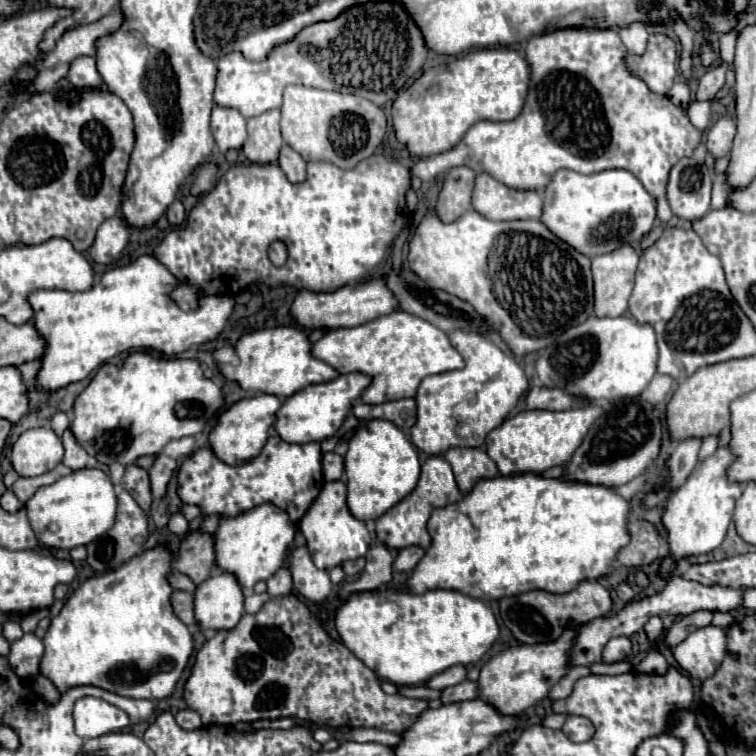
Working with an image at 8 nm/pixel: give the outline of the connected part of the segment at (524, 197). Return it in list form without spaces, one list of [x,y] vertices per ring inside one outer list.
[[[489,173],[477,175],[473,191],[473,209],[493,221],[539,219],[543,197],[539,191],[521,191],[503,185]]]

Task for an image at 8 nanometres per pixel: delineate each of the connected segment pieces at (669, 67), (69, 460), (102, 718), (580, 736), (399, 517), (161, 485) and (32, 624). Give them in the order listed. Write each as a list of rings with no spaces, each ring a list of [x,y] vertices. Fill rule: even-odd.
[[[651,35],[645,55],[629,55],[627,63],[629,69],[645,79],[649,89],[659,95],[665,95],[671,89],[679,71],[677,47],[673,39],[667,39],[665,35]]]
[[[67,429],[63,433],[63,445],[65,445],[65,457],[63,457],[63,465],[69,469],[77,470],[81,467],[101,467],[103,471],[109,471],[105,465],[97,463],[97,459],[93,459],[75,439],[75,435],[71,433],[71,429]]]
[[[97,697],[77,699],[73,719],[75,719],[75,731],[83,739],[95,739],[107,733],[115,733],[117,729],[129,725],[129,717],[121,709]]]
[[[571,715],[567,719],[567,723],[563,725],[561,729],[573,743],[583,743],[583,741],[589,741],[595,733],[591,721],[587,717],[579,717],[579,715]]]
[[[429,457],[421,467],[421,477],[417,487],[403,501],[399,501],[395,507],[391,507],[387,513],[383,513],[377,519],[377,525],[375,525],[377,539],[385,543],[389,549],[397,549],[397,551],[409,545],[419,545],[427,549],[431,545],[431,537],[427,533],[427,519],[431,511],[437,507],[455,503],[457,499],[461,499],[461,491],[457,489],[457,483],[453,479],[451,465],[443,457]]]
[[[159,455],[155,465],[149,469],[149,477],[151,477],[151,491],[153,491],[153,497],[157,499],[163,499],[165,493],[167,493],[167,485],[173,477],[177,469],[177,461],[167,457],[167,455]]]
[[[40,609],[33,611],[33,613],[29,613],[29,615],[23,617],[20,621],[23,632],[33,632],[36,629],[39,621],[45,617],[50,617],[49,609]]]

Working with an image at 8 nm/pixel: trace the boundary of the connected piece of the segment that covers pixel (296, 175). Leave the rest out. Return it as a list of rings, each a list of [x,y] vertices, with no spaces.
[[[289,145],[281,147],[279,167],[285,171],[285,175],[291,183],[305,181],[305,159],[297,151],[293,151]]]

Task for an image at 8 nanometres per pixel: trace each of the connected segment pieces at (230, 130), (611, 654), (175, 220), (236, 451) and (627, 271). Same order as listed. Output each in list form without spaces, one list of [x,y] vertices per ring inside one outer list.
[[[213,107],[211,113],[211,131],[217,141],[217,147],[221,153],[227,149],[241,149],[247,131],[245,131],[245,117],[237,109],[227,109],[227,107]]]
[[[613,637],[609,639],[609,643],[605,645],[603,651],[603,661],[605,663],[617,663],[627,659],[627,655],[631,653],[631,639],[629,637]]]
[[[177,199],[169,209],[167,209],[167,221],[171,223],[171,225],[183,225],[183,221],[185,221],[185,207],[183,207],[183,203]]]
[[[257,395],[251,399],[237,401],[219,417],[215,429],[209,435],[209,445],[213,447],[213,451],[217,451],[217,457],[225,459],[225,463],[229,465],[255,459],[261,453],[263,445],[267,443],[269,429],[275,423],[275,415],[279,407],[281,407],[281,399],[277,395]]]
[[[631,245],[597,255],[593,259],[595,313],[601,317],[619,317],[627,311],[627,299],[633,291],[639,253]]]

